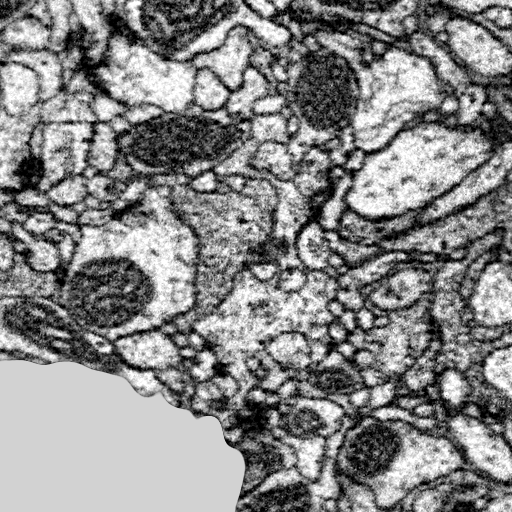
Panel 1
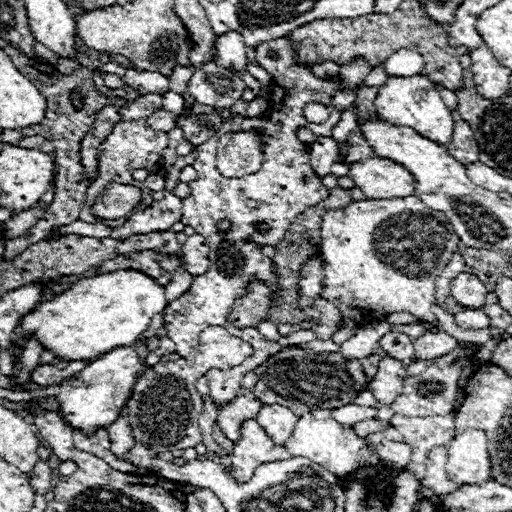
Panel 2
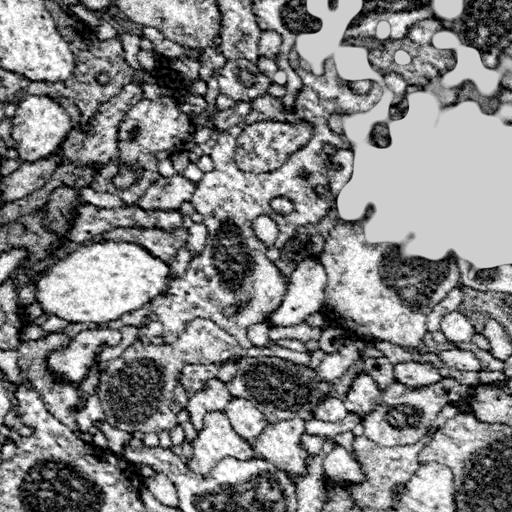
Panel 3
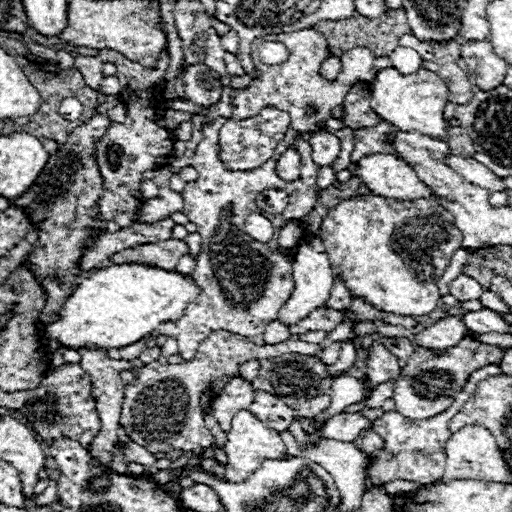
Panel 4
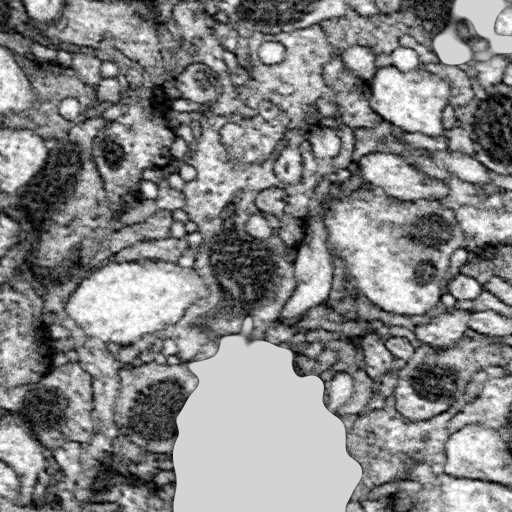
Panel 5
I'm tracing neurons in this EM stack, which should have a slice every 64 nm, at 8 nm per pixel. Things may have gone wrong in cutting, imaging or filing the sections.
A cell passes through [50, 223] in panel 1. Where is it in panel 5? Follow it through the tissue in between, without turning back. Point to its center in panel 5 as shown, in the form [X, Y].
[491, 324]

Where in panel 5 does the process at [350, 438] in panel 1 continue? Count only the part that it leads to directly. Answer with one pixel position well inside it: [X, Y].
[82, 22]

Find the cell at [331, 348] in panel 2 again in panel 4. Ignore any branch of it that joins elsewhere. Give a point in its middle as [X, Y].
[161, 411]

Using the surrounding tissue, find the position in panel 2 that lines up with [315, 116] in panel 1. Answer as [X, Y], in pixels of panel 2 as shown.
[177, 386]

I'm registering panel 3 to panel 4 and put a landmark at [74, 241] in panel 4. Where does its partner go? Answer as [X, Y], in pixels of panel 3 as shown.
[80, 208]

